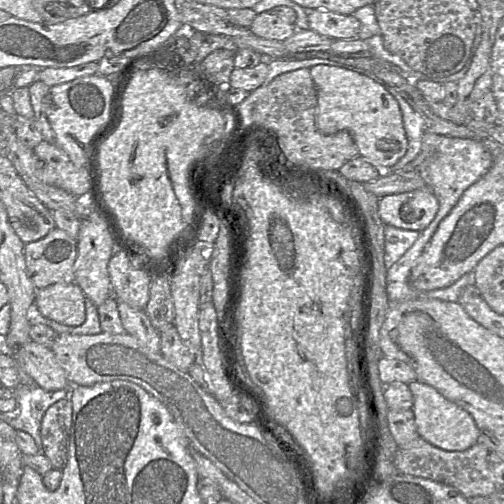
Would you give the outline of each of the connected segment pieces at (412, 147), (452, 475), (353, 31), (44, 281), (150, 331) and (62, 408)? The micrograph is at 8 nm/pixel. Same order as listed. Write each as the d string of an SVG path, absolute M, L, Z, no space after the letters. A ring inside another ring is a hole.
M373 73L367 74L376 83L382 85L398 102L403 119L403 126L408 140L408 148L405 155L391 167L377 167L380 176L385 176L400 170L405 165L413 161L421 151L422 138L427 131L425 121L412 106L390 85L379 79Z
M422 437L411 443L409 448L399 448L395 457L395 466L399 473L431 479L457 489L467 499L474 496L490 497L500 490L488 468L488 447L477 442L463 451L447 451L438 448Z
M305 8L305 11L311 30L335 40L358 38L361 24L352 14L312 8Z
M55 227L45 237L24 246L28 275L37 289L56 283L74 283L74 263L78 253L78 240Z
M118 301L118 309L125 331L151 351L160 352L161 332L153 327L144 309L135 309L123 301Z
M68 397L51 405L42 419L42 453L50 460L53 469L62 470L66 464L72 417L72 401Z

